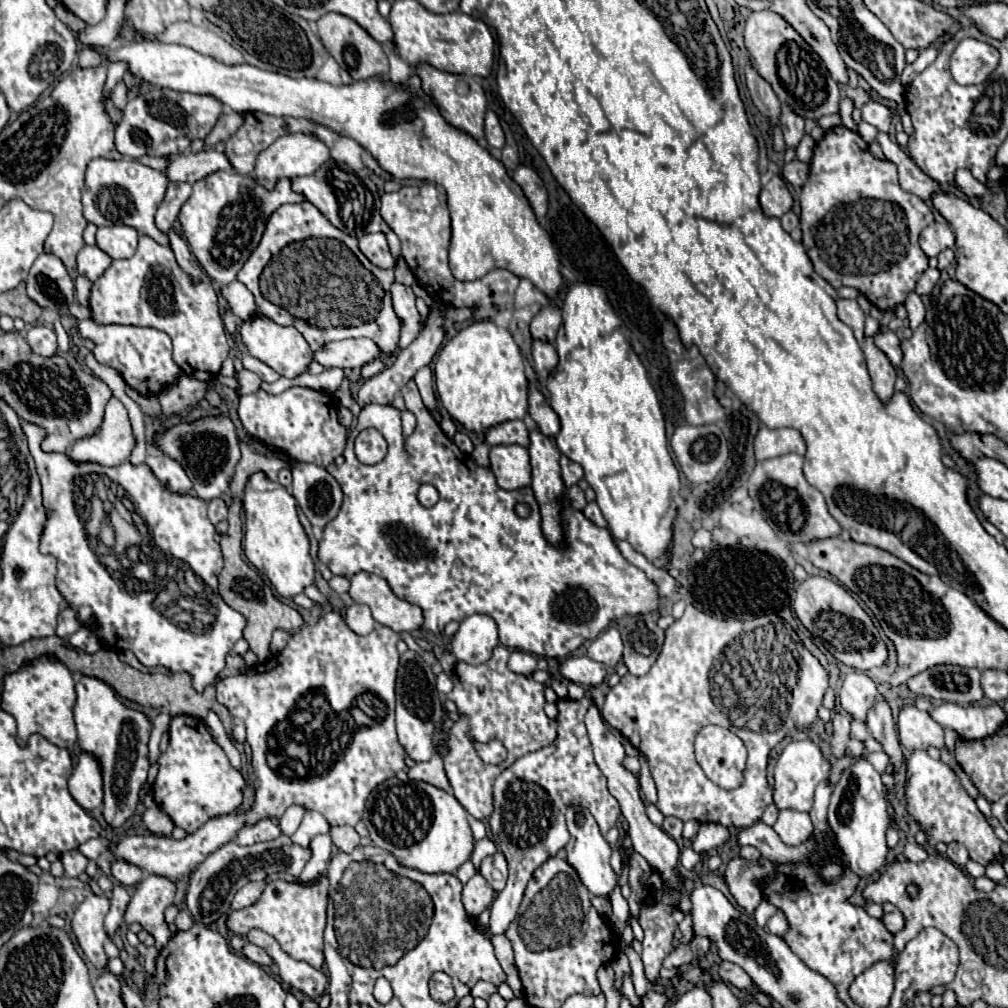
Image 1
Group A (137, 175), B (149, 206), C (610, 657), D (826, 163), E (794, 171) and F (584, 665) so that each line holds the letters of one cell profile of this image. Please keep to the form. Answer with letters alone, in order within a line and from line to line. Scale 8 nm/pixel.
A B
C
D
E
F

